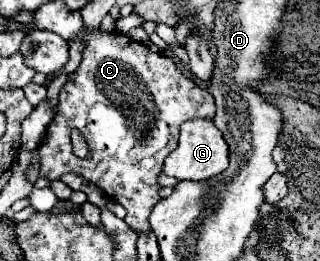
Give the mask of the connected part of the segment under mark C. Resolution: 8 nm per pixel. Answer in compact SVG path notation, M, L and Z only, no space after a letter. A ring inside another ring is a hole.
M84 27L78 37L86 39L84 59L80 67L76 69L74 77L62 87L60 97L58 97L58 113L46 131L42 145L38 147L40 177L54 181L66 173L80 175L88 183L98 185L98 189L108 199L118 201L128 211L124 221L132 225L134 231L150 233L152 231L150 221L148 221L150 211L158 201L162 201L160 197L162 185L158 183L158 175L162 171L162 165L168 153L176 149L178 129L184 121L194 119L194 117L212 119L216 115L214 97L206 89L198 87L194 81L190 81L172 57L150 51L142 43L130 43L126 35L100 33L98 29L88 31ZM74 129L78 129L88 143L90 153L86 159L76 157L72 151L70 133Z

